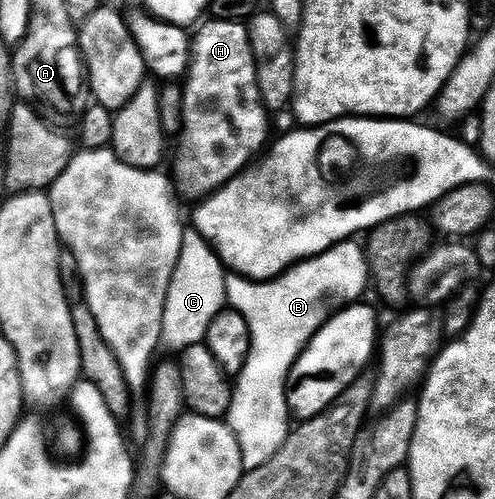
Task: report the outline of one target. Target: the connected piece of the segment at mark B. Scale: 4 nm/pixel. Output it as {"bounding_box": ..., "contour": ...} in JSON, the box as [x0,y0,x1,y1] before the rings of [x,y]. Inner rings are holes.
{"bounding_box":[225,241,369,472],"contour":[[[355,241],[339,243],[312,259],[304,259],[275,279],[256,281],[228,274],[230,310],[245,317],[251,334],[251,352],[242,373],[234,380],[231,407],[225,416],[227,426],[241,445],[244,472],[266,467],[290,436],[293,416],[287,410],[287,379],[295,362],[327,322],[327,307],[342,309],[358,304],[366,291],[369,291],[367,252]]]}

